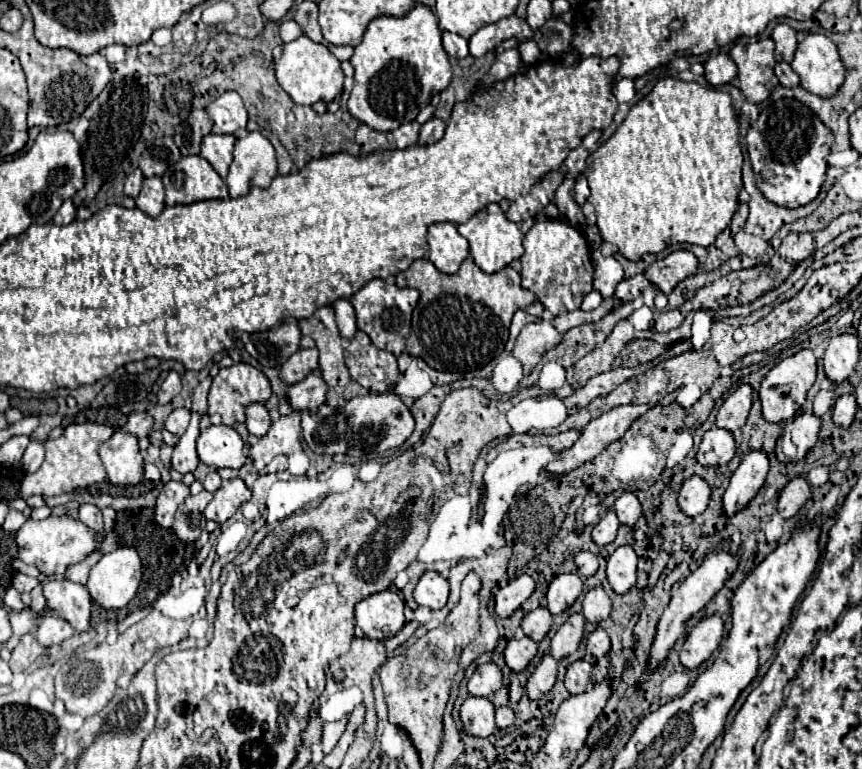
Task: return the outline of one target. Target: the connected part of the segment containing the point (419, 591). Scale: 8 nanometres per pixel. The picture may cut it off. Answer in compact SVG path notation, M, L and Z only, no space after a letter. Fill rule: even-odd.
M425 571L415 587L415 601L429 609L443 609L449 597L447 579L437 571Z

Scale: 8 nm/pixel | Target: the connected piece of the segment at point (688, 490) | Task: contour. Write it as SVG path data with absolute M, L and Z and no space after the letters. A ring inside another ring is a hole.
M693 475L693 477L685 479L685 483L681 485L677 503L685 515L695 517L707 509L709 495L711 495L711 487L707 485L707 481Z

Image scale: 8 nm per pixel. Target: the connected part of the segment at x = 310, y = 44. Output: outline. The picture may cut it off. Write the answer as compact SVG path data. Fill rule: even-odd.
M305 35L283 45L283 55L275 63L275 75L285 93L299 105L333 101L343 91L343 79L345 79L339 59L323 43L315 43Z

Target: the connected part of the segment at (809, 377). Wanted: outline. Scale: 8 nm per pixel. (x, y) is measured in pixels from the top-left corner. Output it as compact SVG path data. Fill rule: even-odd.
M801 349L799 353L795 353L795 355L787 357L787 359L783 359L781 363L777 363L763 377L761 389L759 389L759 399L761 399L765 421L781 423L781 421L789 421L791 417L795 417L797 411L801 409L801 405L805 403L807 391L815 383L815 371L817 371L817 359L815 359L811 349Z

